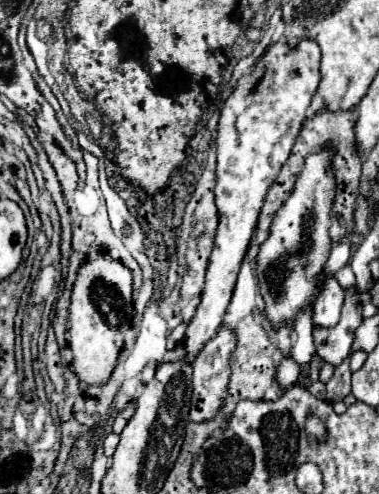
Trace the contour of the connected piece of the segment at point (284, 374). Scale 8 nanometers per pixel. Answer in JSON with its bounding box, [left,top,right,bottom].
[276,355,300,389]

